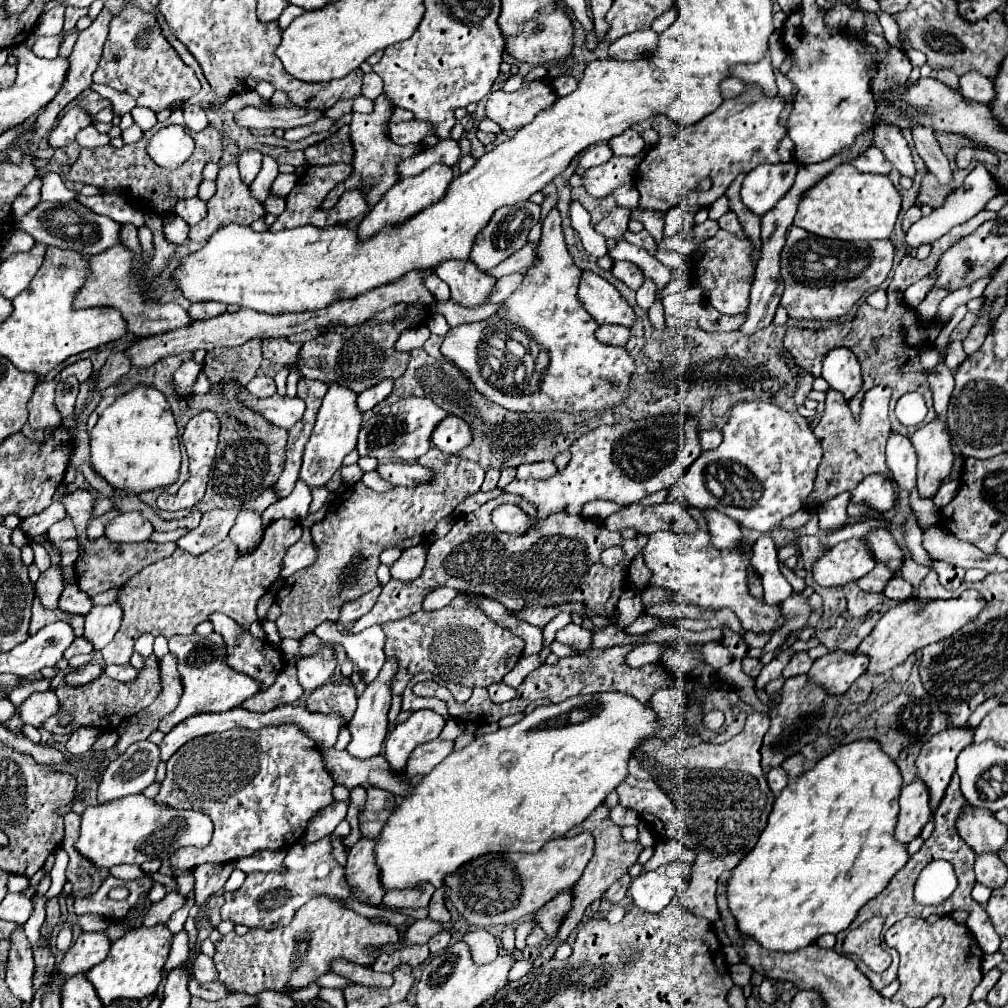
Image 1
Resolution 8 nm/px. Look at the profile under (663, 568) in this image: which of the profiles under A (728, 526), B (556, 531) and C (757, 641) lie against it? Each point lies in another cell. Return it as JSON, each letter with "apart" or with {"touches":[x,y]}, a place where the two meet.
{"A":{"touches":[719,548]},"B":{"touches":[645,544]},"C":{"touches":[760,633]}}

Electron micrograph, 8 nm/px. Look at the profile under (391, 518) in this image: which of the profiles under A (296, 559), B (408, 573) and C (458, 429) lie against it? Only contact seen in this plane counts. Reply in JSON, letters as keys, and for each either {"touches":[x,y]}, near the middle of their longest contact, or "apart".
{"A":{"touches":[315,556]},"B":{"touches":[415,546]},"C":{"touches":[443,450]}}

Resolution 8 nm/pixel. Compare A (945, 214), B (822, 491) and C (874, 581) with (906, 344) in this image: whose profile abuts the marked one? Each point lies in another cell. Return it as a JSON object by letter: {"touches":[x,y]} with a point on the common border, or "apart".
{"A":{"touches":[957,224]},"B":{"touches":[879,384]},"C":"apart"}

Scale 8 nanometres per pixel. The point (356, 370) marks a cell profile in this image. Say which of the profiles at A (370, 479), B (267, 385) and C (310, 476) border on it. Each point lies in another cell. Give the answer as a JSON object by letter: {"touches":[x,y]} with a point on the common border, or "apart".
{"A":"apart","B":"apart","C":{"touches":[344,386]}}

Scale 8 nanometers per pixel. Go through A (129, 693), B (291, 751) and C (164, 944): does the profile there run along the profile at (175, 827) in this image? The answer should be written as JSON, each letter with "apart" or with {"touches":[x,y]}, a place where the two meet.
{"A":"apart","B":{"touches":[196,810]},"C":"apart"}

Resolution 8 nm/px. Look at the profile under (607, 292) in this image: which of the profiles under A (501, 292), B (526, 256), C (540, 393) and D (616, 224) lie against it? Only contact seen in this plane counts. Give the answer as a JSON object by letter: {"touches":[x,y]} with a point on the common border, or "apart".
{"A":"apart","B":"apart","C":{"touches":[582,302]},"D":"apart"}

